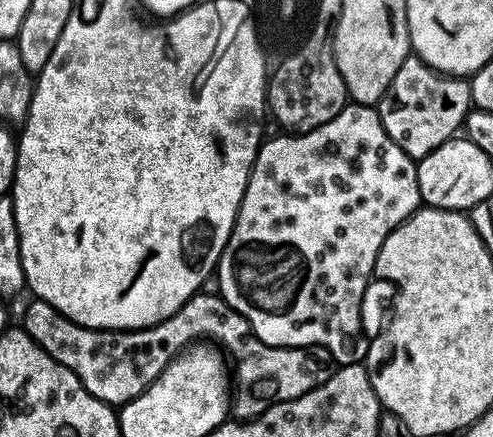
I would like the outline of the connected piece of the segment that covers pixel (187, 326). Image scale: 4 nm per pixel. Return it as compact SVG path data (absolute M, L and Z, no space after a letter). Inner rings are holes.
M199 292L197 294L193 294L193 296L191 296L191 298L189 298L188 301L176 311L176 313L174 313L172 316L168 316L168 320L164 320L160 324L149 326L143 330L85 330L85 328L83 328L83 326L80 324L76 324L72 320L65 318L60 312L56 312L56 308L52 308L52 304L48 304L47 302L39 302L37 300L30 300L30 303L27 304L26 311L24 311L22 314L22 322L20 322L20 326L21 329L24 329L28 332L28 336L32 336L32 340L36 340L36 344L40 344L40 348L44 348L44 352L48 352L48 356L52 356L52 360L56 360L60 364L64 364L64 368L68 368L72 372L76 372L76 376L80 381L82 381L84 388L88 388L88 392L92 396L96 396L100 400L104 400L108 403L108 405L115 408L121 408L124 403L132 401L136 396L140 396L140 392L144 392L146 389L148 389L149 386L161 376L166 365L168 365L170 361L175 358L175 356L182 353L187 346L199 341L200 336L209 336L232 359L233 381L237 383L237 385L238 382L240 385L242 385L242 406L235 405L232 410L233 417L238 420L258 418L268 408L272 408L281 402L296 400L300 396L304 396L304 392L308 392L312 388L316 388L324 380L328 380L330 378L332 373L331 367L326 367L325 364L322 363L316 355L314 355L317 353L311 352L309 349L301 346L269 346L268 344L264 344L264 340L260 340L252 332L252 328L248 324L248 320L243 314L232 309L230 305L227 304L227 302L225 302L224 299L221 298L217 293L206 293L207 292Z

